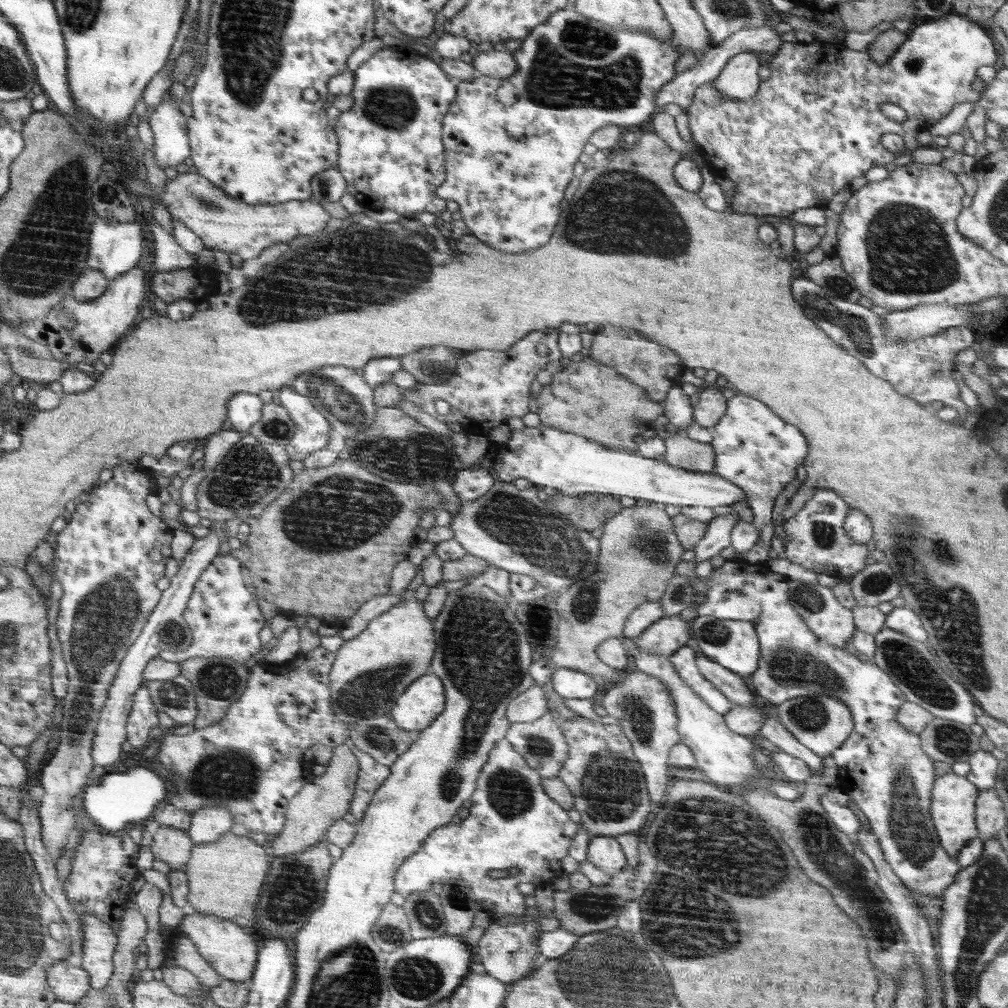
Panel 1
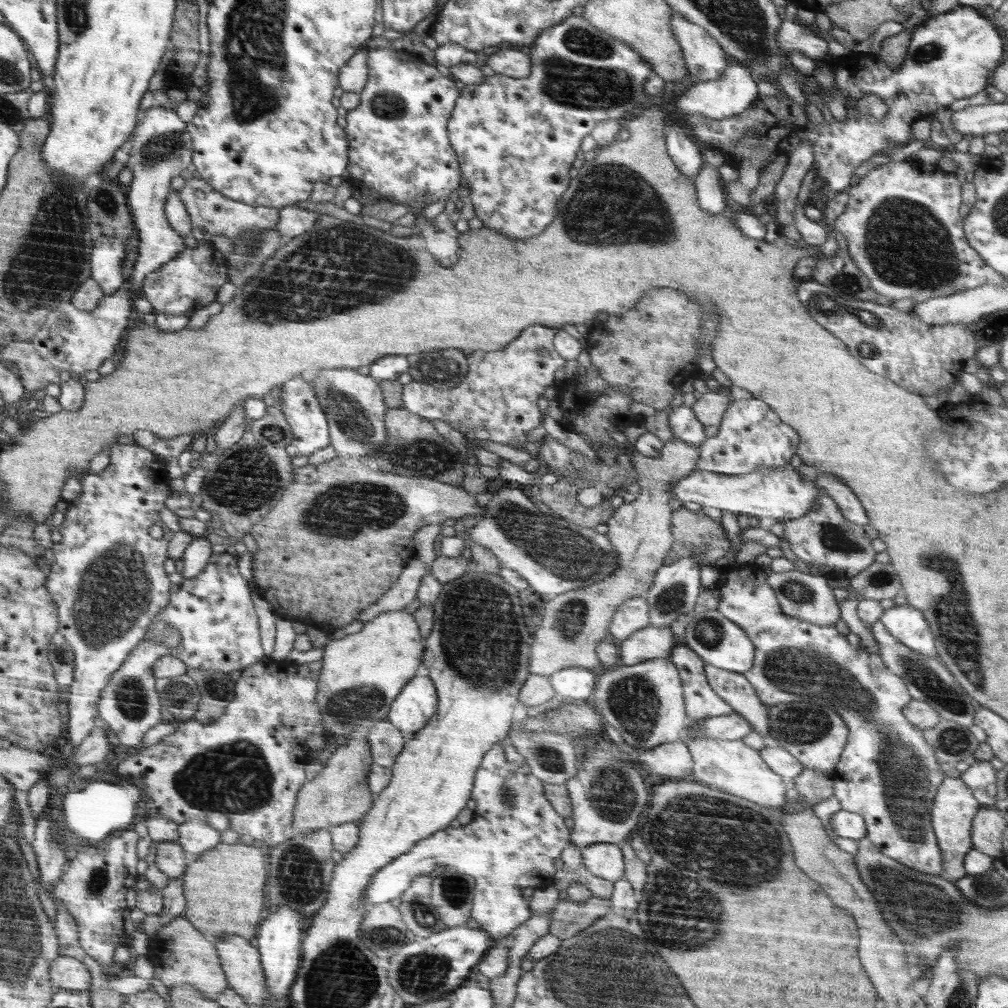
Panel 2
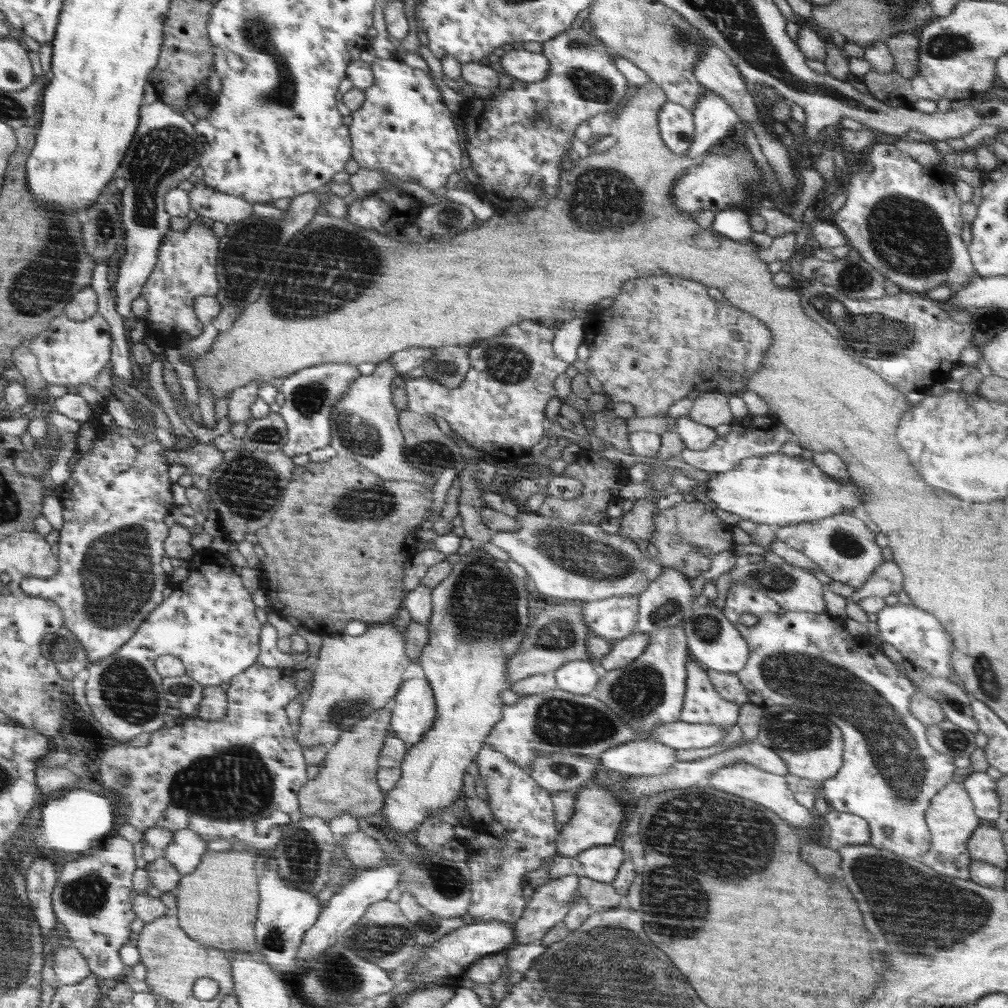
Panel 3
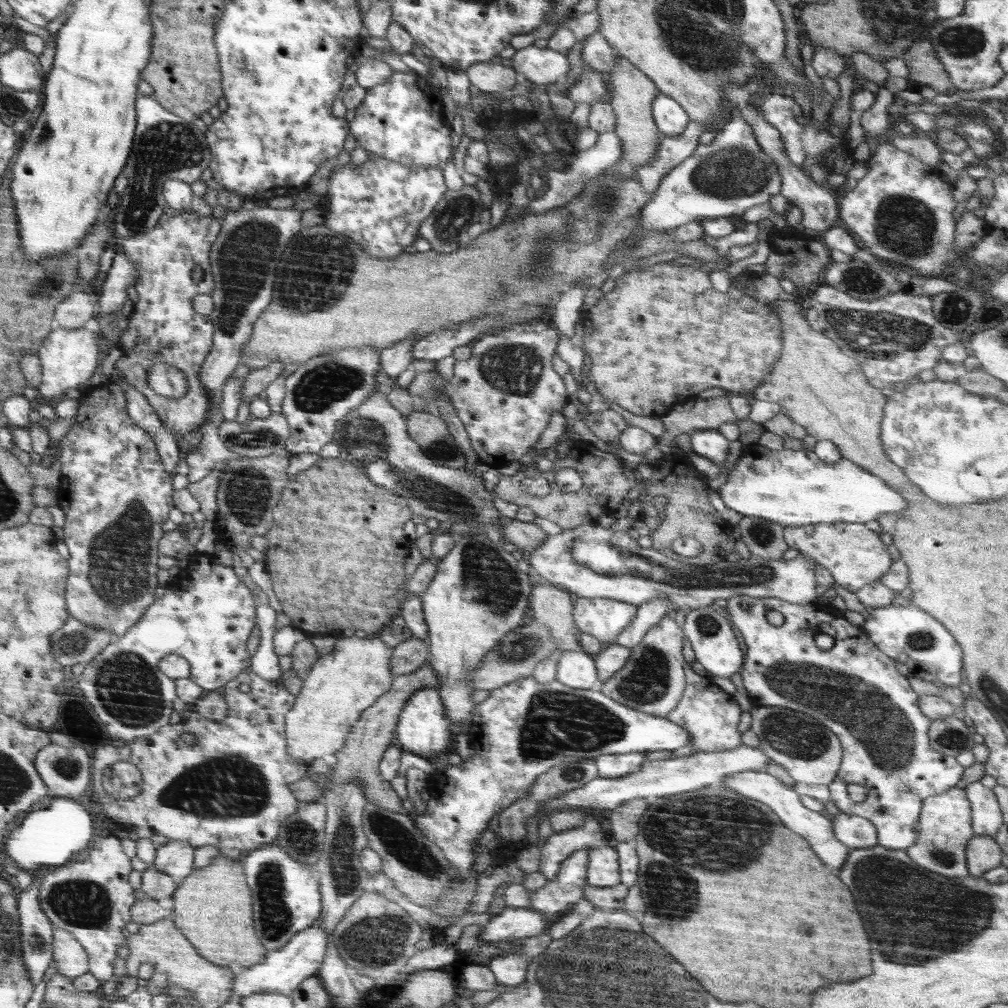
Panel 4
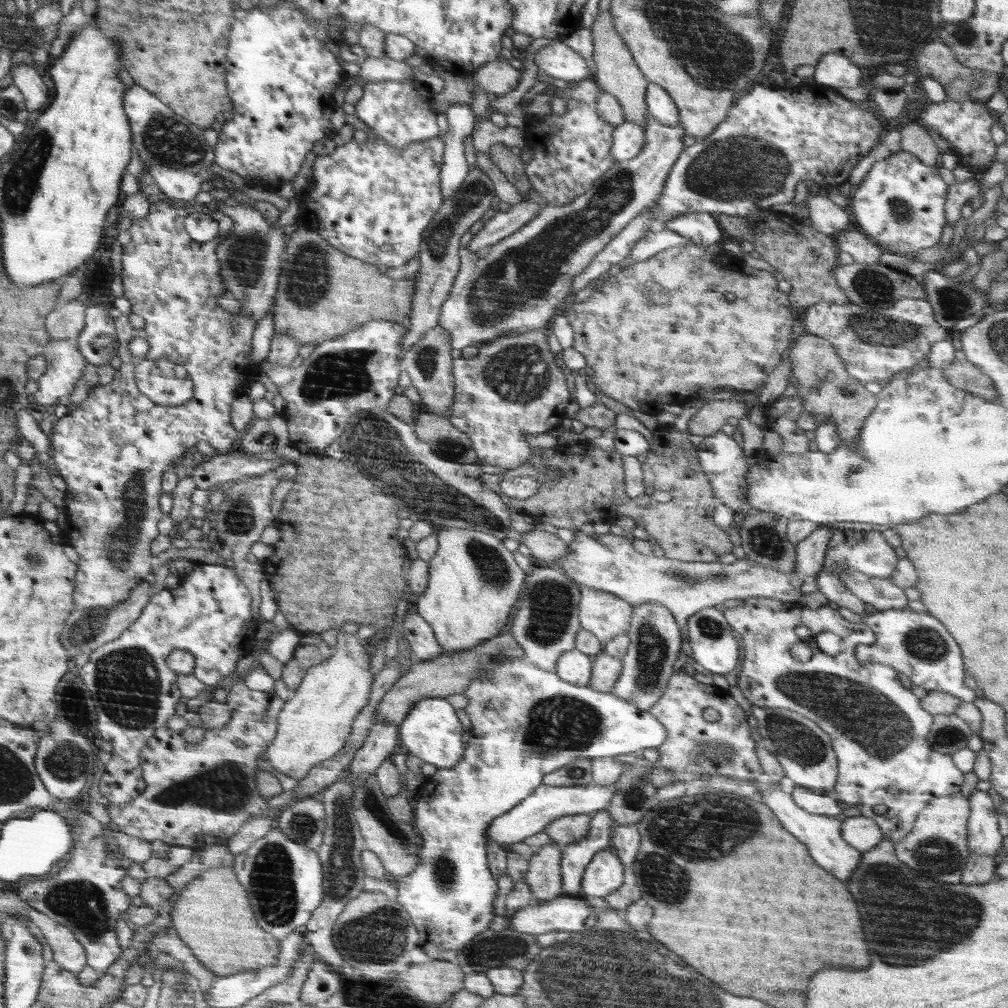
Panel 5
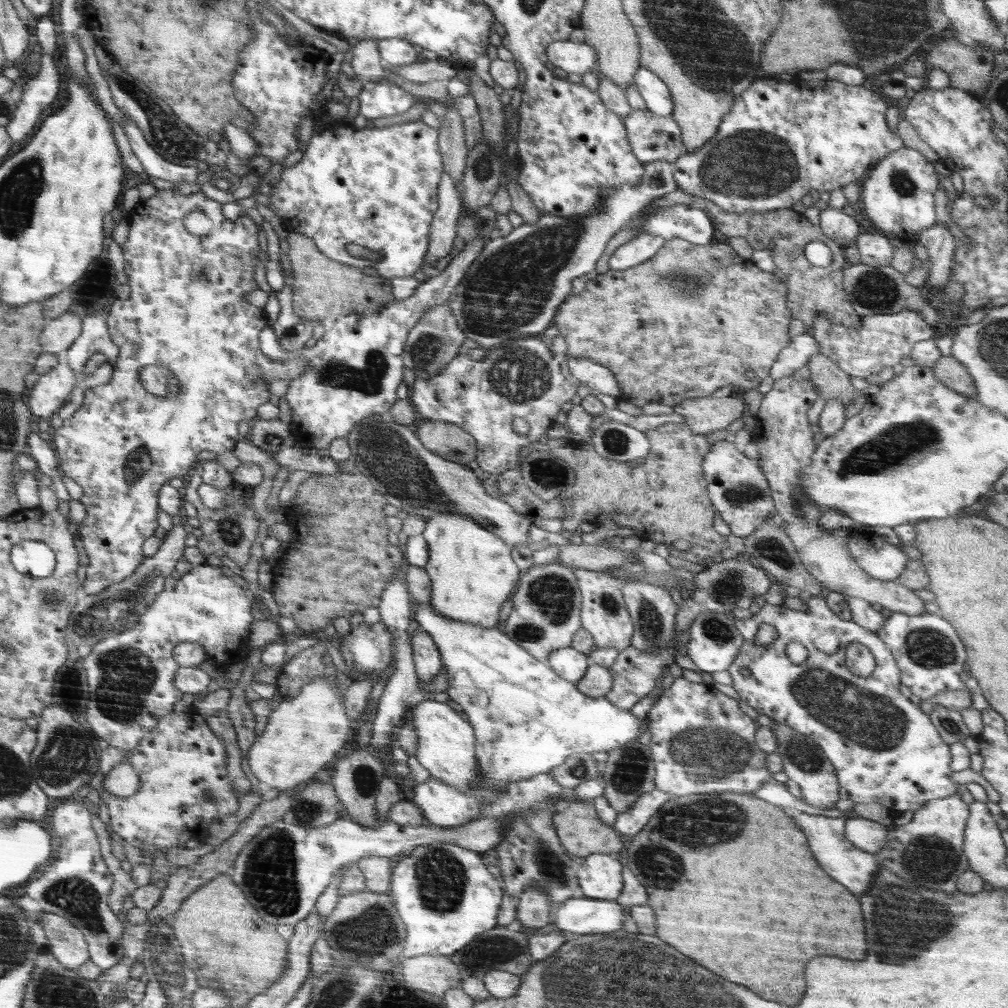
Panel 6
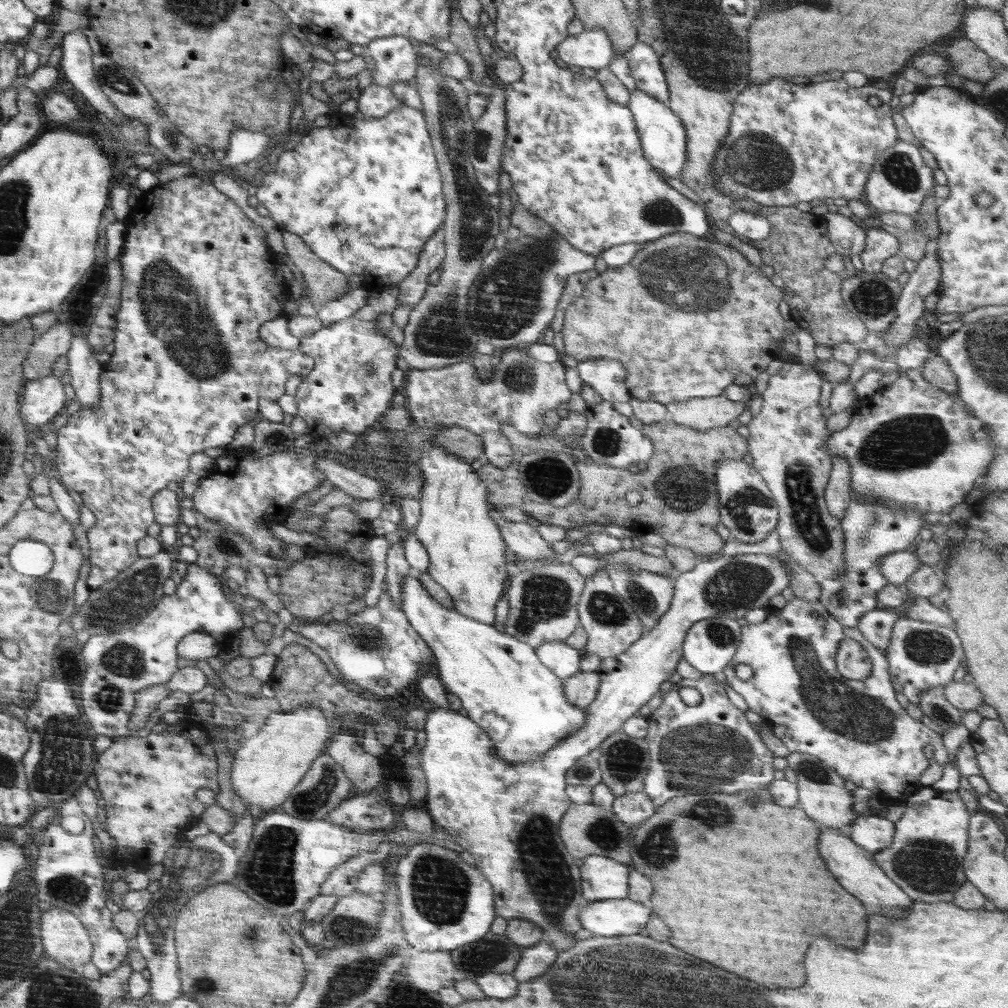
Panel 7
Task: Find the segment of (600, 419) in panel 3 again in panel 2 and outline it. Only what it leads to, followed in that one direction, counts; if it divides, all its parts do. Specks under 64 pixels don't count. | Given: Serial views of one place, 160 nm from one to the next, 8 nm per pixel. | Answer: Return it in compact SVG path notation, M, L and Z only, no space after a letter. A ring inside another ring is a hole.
M672 439L667 443L663 443L660 454L655 457L648 457L640 454L633 448L629 448L631 464L635 466L639 474L639 482L641 491L637 494L636 499L632 503L624 503L615 509L612 518L605 523L608 527L606 537L614 546L614 553L618 555L618 570L610 576L604 578L597 585L585 586L557 596L551 596L552 600L548 600L548 604L544 606L544 619L542 624L534 627L534 648L530 650L530 669L534 675L547 676L558 673L570 666L578 666L586 669L603 668L601 659L597 657L597 645L604 640L610 639L609 629L613 622L614 613L624 601L634 599L634 596L644 596L650 587L654 585L654 575L658 569L664 565L664 558L670 552L674 538L670 532L670 516L672 508L668 505L671 498L671 488L681 478L687 477L697 467L699 459L699 447L690 443L681 441L680 439Z

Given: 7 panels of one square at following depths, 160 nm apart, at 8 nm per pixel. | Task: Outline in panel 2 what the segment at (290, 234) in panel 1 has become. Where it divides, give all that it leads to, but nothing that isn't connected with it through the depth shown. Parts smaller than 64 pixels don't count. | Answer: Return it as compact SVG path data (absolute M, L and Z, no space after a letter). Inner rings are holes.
M196 175L193 179L187 180L183 188L177 192L178 198L184 203L184 207L188 211L191 225L198 235L206 237L220 235L226 236L230 240L236 240L253 228L256 230L276 229L277 224L279 224L279 218L281 218L280 209L252 206L229 198L226 195L222 195L220 191L214 190L209 182Z

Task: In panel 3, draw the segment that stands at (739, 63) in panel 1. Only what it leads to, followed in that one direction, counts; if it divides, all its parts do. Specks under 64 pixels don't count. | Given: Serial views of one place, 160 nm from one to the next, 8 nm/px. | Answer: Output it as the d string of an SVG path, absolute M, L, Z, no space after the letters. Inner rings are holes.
M706 91L693 108L694 137L688 158L702 157L708 148L740 126L736 111L720 94Z

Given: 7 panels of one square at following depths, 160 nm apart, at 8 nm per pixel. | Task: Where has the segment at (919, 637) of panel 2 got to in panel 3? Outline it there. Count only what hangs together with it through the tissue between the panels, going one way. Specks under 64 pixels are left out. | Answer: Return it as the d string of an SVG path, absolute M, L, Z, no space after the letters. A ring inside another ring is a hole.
M896 604L886 606L878 613L877 620L880 636L874 636L874 640L888 642L892 644L904 658L908 658L912 664L928 672L930 676L936 678L948 678L952 680L952 670L950 670L950 652L952 652L952 640L944 632L942 626L938 626L938 619L932 614L913 606L912 604Z

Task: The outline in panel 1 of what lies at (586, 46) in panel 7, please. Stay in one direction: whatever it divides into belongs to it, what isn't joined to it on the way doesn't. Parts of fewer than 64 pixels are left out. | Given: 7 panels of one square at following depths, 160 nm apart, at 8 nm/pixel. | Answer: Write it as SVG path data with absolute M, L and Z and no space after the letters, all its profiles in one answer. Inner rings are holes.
M481 51L471 64L481 76L491 80L504 80L518 72L517 60L510 51Z

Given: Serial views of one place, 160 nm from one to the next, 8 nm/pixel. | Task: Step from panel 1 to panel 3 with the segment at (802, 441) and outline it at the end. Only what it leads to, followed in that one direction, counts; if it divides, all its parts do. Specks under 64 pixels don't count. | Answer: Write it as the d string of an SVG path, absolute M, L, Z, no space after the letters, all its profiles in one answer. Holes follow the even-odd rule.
M773 414L768 415L746 415L733 417L730 431L724 437L718 437L712 446L706 450L693 451L684 449L678 456L694 466L708 473L721 473L734 470L741 460L765 454L776 454L780 452L782 444L793 439L791 432Z

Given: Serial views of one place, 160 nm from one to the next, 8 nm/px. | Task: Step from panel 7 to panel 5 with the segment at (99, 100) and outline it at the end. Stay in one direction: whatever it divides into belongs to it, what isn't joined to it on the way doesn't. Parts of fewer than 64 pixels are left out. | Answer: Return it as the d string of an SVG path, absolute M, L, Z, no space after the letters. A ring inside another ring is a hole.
M168 166L149 168L155 184L167 200L192 201L202 191L202 171L192 174L187 170L176 170Z

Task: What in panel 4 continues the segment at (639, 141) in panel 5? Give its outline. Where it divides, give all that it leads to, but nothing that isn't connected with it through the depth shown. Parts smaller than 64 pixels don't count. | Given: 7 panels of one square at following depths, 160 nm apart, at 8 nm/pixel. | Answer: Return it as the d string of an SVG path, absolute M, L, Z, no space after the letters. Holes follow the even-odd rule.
M614 132L602 133L593 147L578 152L571 162L567 162L563 170L548 170L549 185L542 192L531 193L532 200L526 208L534 214L544 214L552 209L560 208L576 198L582 192L584 183L601 175L601 172L607 171L621 160L624 150L621 140L621 136Z

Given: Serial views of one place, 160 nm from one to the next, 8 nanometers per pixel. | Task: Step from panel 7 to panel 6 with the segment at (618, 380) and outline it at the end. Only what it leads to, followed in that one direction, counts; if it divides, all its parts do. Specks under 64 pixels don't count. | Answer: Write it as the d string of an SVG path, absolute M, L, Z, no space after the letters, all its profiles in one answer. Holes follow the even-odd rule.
M565 357L565 364L572 379L585 382L586 386L608 394L614 398L621 399L621 390L612 371L605 369L602 365L590 359Z

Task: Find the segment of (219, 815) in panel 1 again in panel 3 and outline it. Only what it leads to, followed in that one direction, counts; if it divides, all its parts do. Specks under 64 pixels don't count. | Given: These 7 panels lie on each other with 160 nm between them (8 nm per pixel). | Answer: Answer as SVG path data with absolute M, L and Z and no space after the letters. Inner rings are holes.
M182 829L173 833L172 842L163 850L164 857L186 876L201 863L207 842L196 831Z

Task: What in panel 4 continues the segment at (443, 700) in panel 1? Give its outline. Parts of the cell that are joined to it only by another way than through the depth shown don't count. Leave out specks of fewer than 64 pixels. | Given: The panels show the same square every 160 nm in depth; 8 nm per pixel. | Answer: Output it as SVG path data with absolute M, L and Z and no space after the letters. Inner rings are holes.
M426 686L426 688L418 689L401 710L397 720L395 743L404 751L410 751L431 760L438 754L450 753L455 749L455 732L451 720L446 716L441 695L435 688Z

